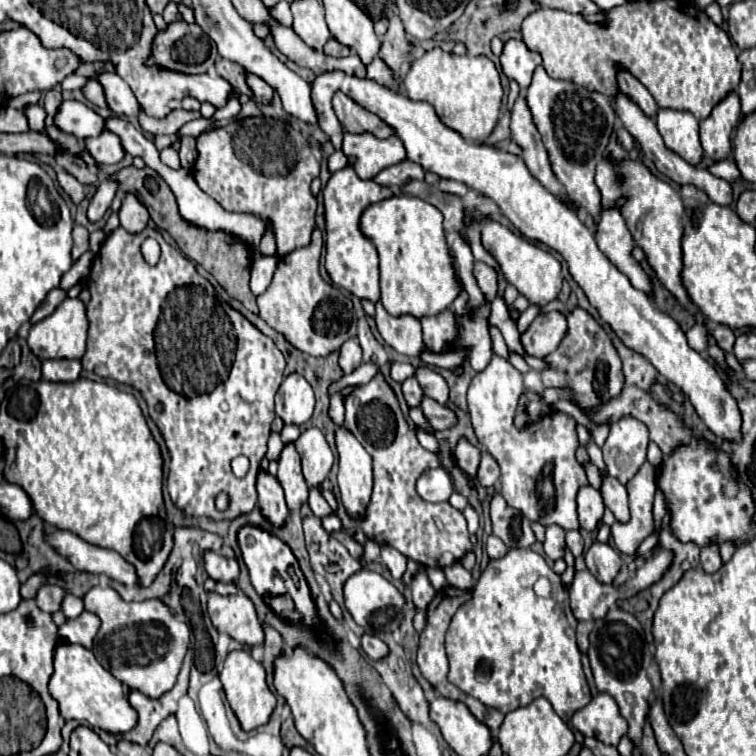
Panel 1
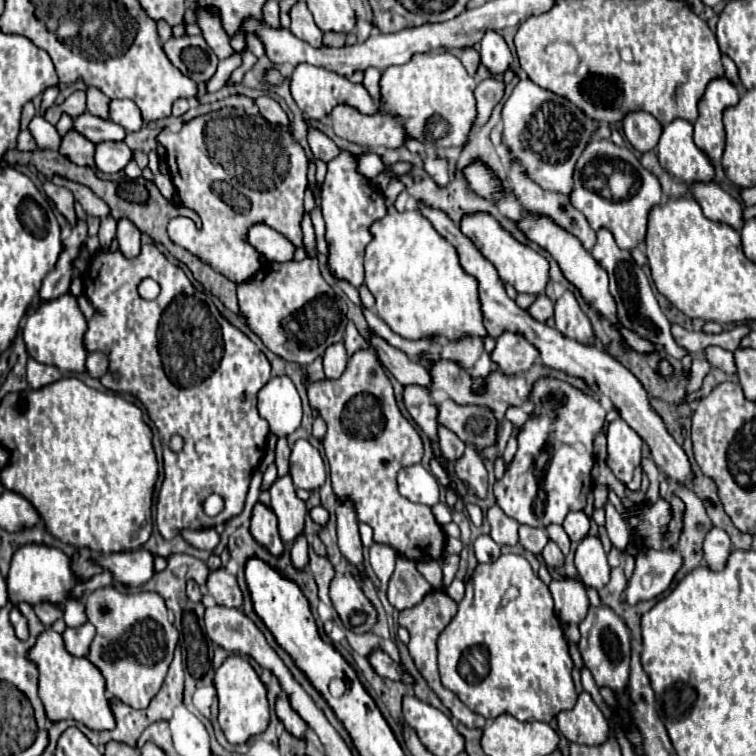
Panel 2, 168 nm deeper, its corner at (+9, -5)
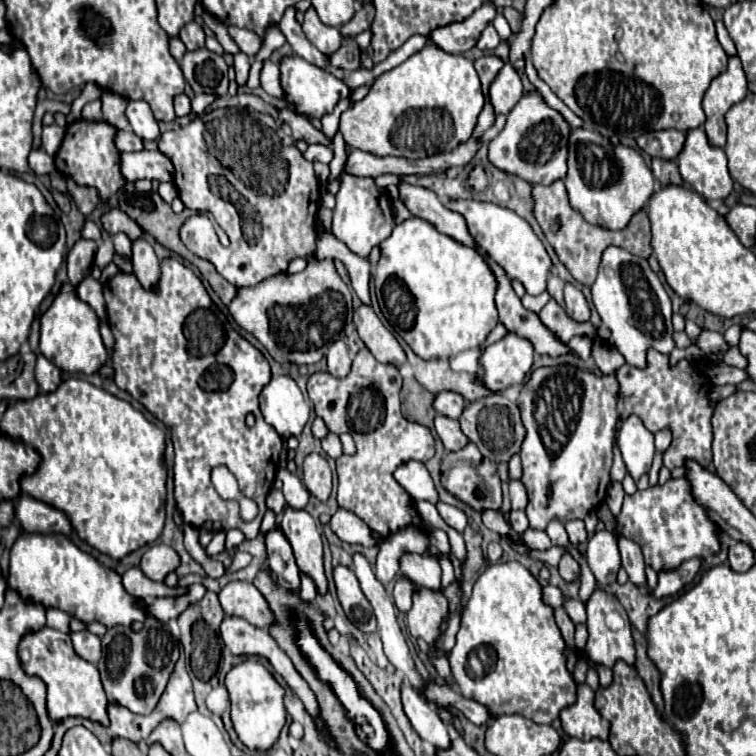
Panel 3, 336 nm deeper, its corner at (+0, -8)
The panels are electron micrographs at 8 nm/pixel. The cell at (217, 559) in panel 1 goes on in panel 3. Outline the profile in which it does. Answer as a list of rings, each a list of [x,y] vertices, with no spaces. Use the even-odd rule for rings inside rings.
[[[231,581],[219,591],[219,603],[225,615],[247,619],[255,627],[269,627],[273,615],[259,589],[249,581]]]

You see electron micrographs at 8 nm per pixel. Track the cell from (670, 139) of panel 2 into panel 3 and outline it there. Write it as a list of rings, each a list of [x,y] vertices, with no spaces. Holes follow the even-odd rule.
[[[703,127],[687,131],[685,145],[683,145],[681,153],[677,155],[677,165],[679,165],[679,173],[681,173],[683,181],[687,185],[695,187],[695,191],[705,199],[725,199],[733,189],[733,179],[731,179],[729,169],[727,169],[725,151],[709,145]]]

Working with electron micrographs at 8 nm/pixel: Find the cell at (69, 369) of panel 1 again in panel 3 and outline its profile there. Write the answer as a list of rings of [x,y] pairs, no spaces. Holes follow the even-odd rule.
[[[39,353],[37,355],[37,367],[35,367],[35,379],[37,379],[37,383],[39,383],[43,393],[51,393],[61,383],[61,371],[55,365],[51,365],[51,361],[47,361]]]

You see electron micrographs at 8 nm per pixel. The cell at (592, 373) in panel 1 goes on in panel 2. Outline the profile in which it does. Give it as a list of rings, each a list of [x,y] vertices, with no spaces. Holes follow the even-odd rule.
[[[566,290],[566,292],[556,300],[554,320],[556,320],[556,328],[558,328],[564,336],[574,338],[574,340],[584,342],[584,344],[592,344],[592,342],[594,342],[594,332],[592,332],[590,320],[588,320],[588,316],[582,312],[576,296],[574,296],[570,290]]]

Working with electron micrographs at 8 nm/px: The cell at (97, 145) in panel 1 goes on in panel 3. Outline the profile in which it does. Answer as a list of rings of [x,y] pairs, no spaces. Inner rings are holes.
[[[135,151],[135,153],[119,153],[121,175],[127,181],[137,179],[157,179],[157,181],[173,181],[173,165],[167,155],[161,151]]]

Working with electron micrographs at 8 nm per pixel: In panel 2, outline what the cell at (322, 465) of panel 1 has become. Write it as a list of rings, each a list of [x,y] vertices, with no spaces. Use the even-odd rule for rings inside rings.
[[[296,440],[290,456],[290,476],[296,488],[318,490],[326,482],[326,466],[320,452],[308,440]]]

